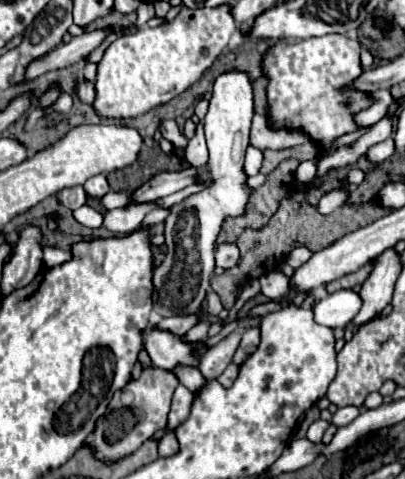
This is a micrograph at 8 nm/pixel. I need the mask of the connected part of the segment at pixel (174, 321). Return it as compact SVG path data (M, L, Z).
M201 311L199 313L191 313L191 315L183 315L183 317L167 317L167 319L161 319L159 325L163 329L169 329L177 335L185 335L191 327L195 327L199 321L201 321Z

